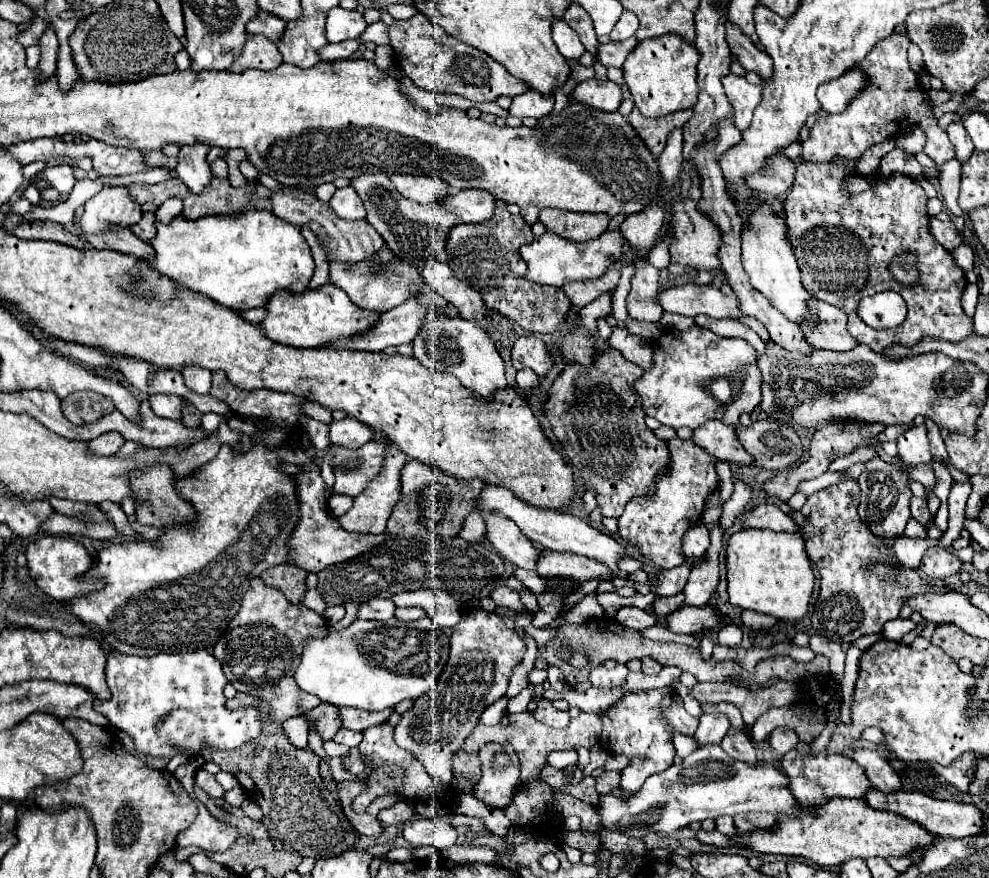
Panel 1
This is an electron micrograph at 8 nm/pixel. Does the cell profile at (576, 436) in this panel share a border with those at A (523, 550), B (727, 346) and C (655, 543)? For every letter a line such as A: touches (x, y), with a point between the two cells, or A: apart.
A: apart
B: touches (638, 393)
C: touches (656, 482)

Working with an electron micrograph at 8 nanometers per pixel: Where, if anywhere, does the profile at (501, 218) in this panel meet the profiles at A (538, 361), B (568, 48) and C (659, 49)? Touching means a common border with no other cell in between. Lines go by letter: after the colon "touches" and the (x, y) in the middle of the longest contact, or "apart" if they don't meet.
A: touches (534, 334)
B: apart
C: apart

